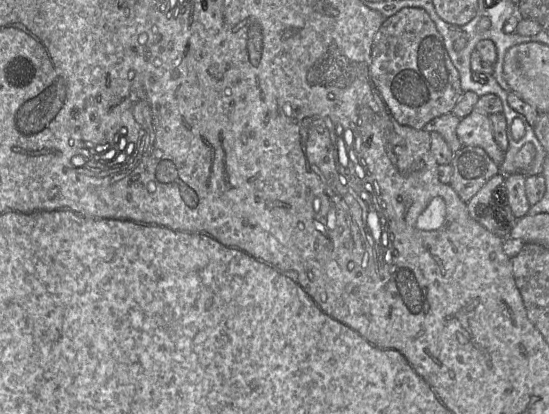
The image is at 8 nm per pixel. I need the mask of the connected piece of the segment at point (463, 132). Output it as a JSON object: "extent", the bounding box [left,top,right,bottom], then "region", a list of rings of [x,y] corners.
{"extent":[457,109,505,166],"region":[[[473,109],[469,115],[460,119],[457,136],[463,146],[482,148],[497,165],[500,166],[504,161],[505,152],[499,148],[494,139],[488,115]]]}

